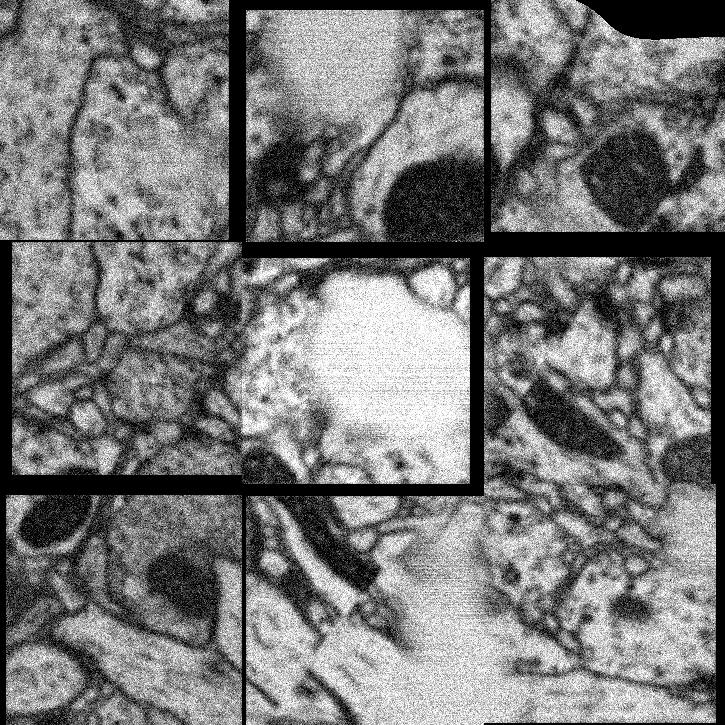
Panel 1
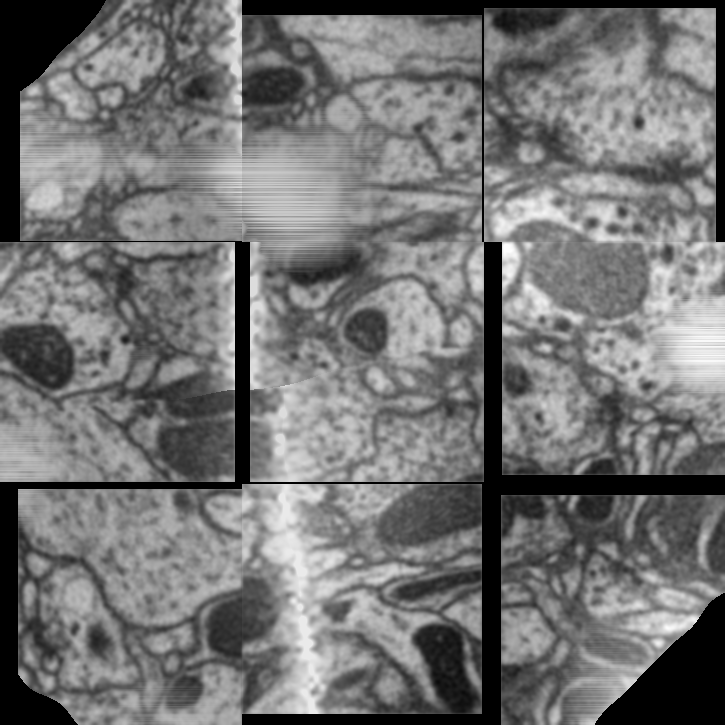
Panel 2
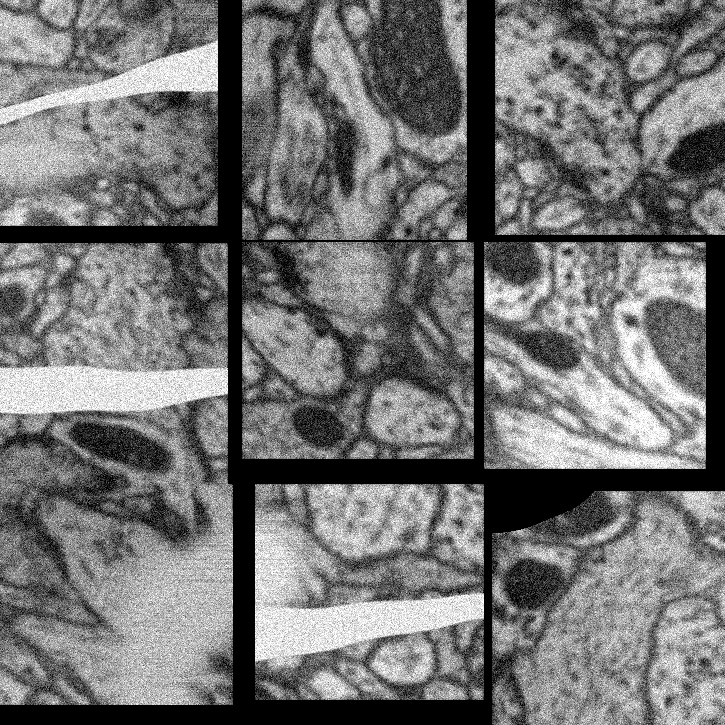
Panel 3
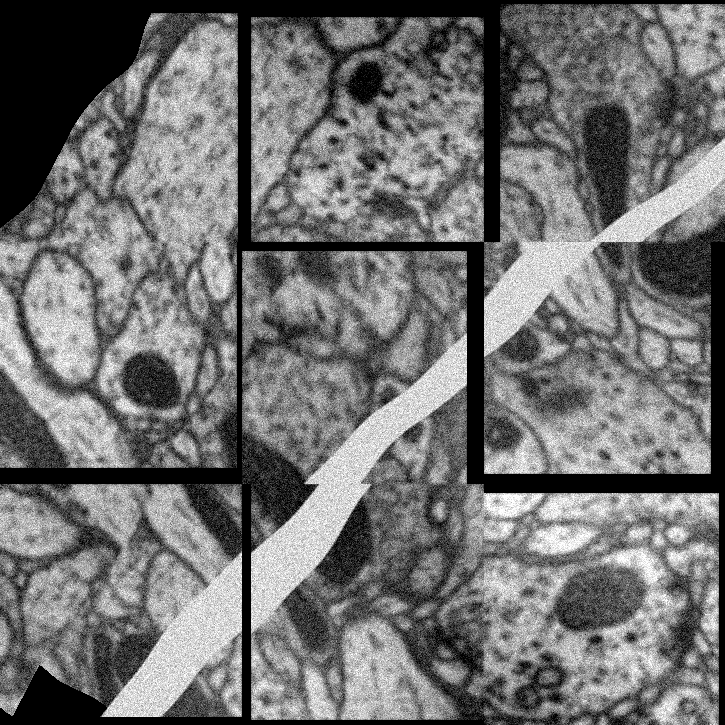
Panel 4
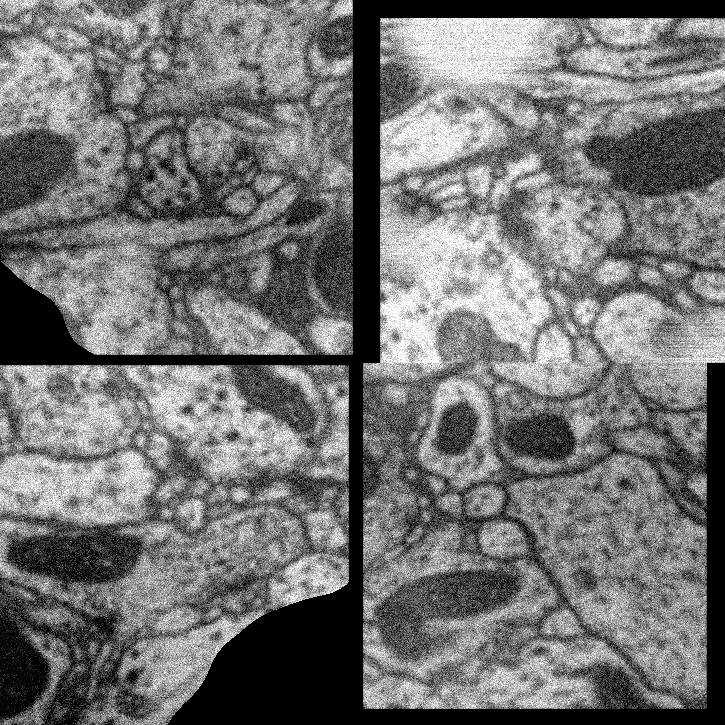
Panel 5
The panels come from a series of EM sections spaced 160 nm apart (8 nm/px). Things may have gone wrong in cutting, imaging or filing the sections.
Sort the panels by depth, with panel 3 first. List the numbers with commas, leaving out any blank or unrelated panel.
3, 1, 4, 5, 2

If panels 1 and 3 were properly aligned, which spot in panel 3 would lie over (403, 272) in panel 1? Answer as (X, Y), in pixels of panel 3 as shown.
(719, 173)

